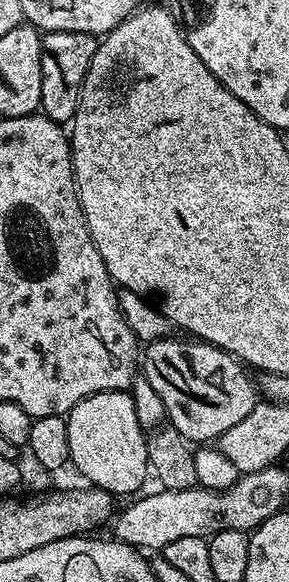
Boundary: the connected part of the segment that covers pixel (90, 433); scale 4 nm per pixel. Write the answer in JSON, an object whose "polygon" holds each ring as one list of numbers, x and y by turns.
{"polygon":[[131,391,99,392,88,396,72,408,66,419,71,467,76,467,91,487,106,490,116,498,131,497,141,491,139,488,143,486,144,479,150,476,148,442,142,426,138,426]]}

